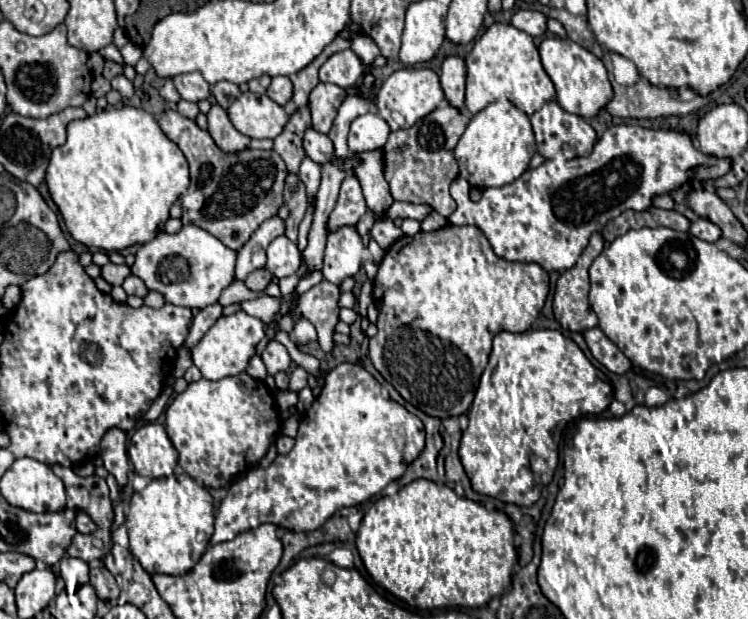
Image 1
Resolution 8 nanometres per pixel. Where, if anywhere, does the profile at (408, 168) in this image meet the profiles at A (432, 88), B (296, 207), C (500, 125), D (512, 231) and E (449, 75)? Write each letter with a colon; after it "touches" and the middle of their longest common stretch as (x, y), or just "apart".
A: touches (419, 119)
B: apart
C: touches (457, 143)
D: touches (454, 210)
E: touches (452, 104)

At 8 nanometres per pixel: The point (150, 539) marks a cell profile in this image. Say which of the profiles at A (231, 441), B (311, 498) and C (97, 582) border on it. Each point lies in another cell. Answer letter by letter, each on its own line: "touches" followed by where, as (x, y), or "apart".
A: touches (196, 480)
B: touches (213, 530)
C: apart

